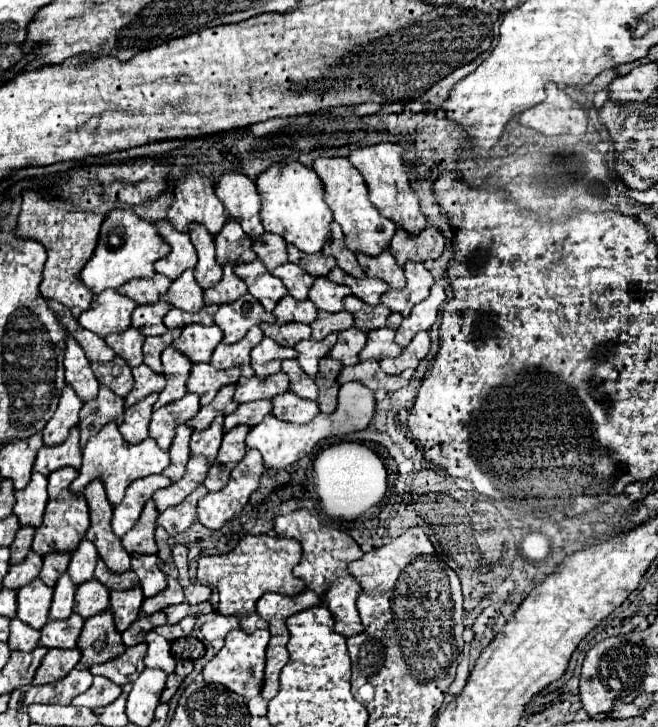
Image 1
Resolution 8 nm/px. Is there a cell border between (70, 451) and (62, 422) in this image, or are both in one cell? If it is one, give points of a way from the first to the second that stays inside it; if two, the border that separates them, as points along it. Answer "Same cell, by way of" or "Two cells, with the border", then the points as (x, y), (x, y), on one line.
Two cells, with the border (44, 445), (62, 444), (67, 439), (67, 436), (69, 435), (71, 428), (74, 428), (78, 425)

